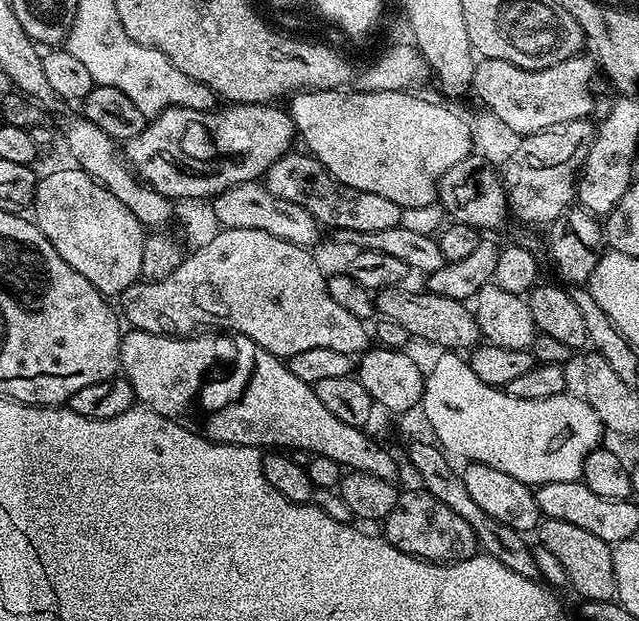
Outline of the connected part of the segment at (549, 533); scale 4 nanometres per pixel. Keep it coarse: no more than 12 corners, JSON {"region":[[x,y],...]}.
{"region":[[561,519],[540,520],[583,601],[616,596],[612,546]]}

